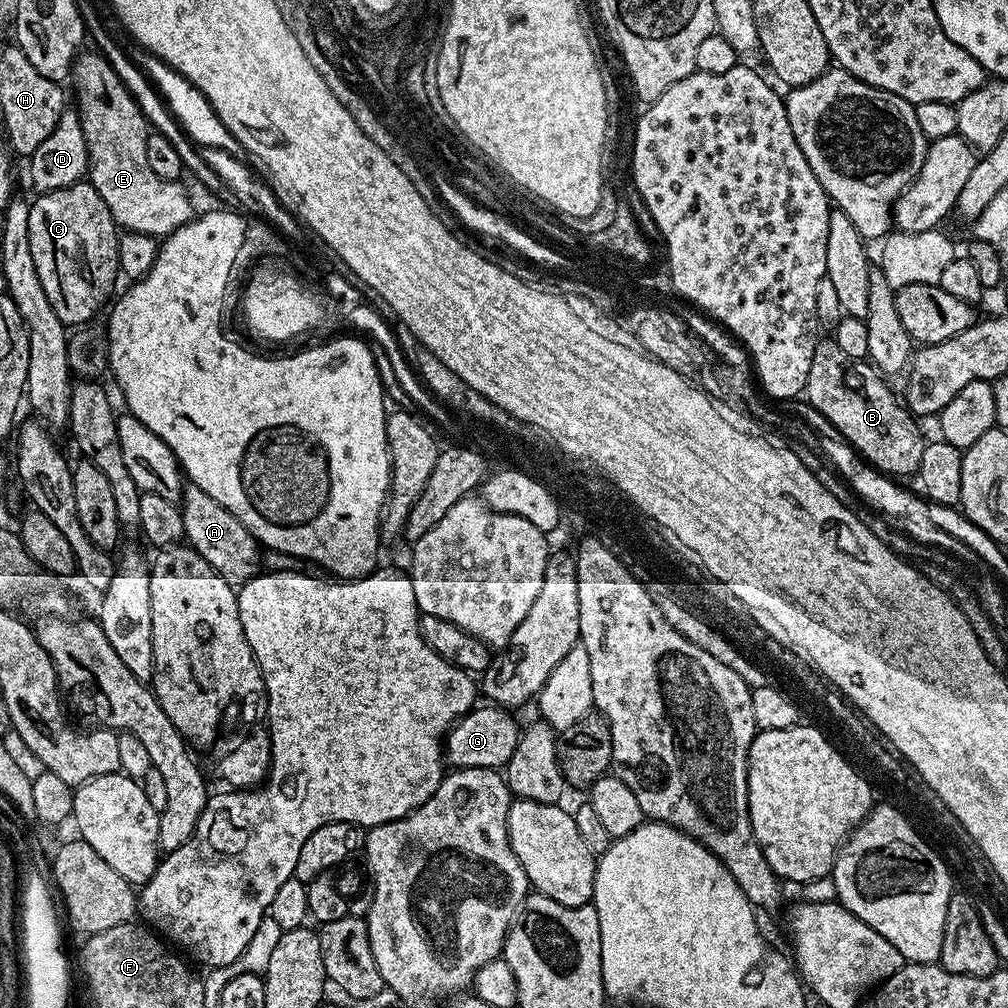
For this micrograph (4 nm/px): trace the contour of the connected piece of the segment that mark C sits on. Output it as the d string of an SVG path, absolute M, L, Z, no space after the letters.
M91 183L71 184L62 190L45 192L31 201L30 210L30 255L34 257L34 270L38 270L38 279L42 282L42 290L46 290L46 298L50 298L50 306L54 306L54 314L66 326L84 326L96 316L96 311L109 303L108 295L116 284L116 276L120 272L118 262L118 225L112 221L106 202L94 190Z

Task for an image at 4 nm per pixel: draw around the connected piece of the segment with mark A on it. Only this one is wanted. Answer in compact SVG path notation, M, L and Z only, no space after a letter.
M195 486L185 487L182 497L182 522L184 523L184 540L187 547L194 549L225 582L239 586L253 580L262 568L262 548L256 539L238 522L230 510L226 510L210 494Z

